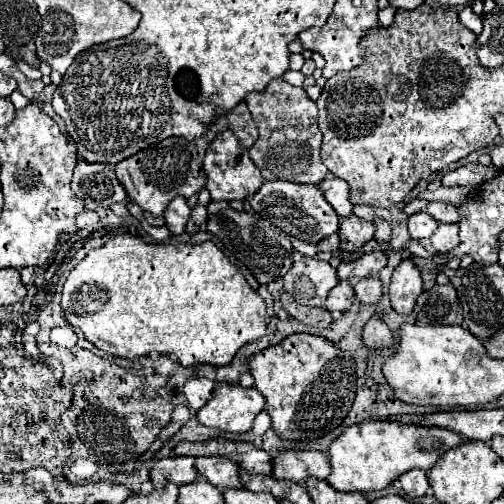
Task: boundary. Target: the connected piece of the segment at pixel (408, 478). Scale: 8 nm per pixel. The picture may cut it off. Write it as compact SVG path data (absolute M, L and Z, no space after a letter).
M414 468L414 470L408 470L406 474L402 474L400 478L400 484L402 484L402 490L410 496L410 498L420 498L426 494L428 490L428 478L426 478L426 472L420 470L420 468Z

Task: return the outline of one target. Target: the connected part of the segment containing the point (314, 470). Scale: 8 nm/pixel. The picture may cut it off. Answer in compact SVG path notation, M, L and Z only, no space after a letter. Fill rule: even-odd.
M288 450L288 452L274 454L274 478L280 478L280 480L290 480L298 484L304 484L304 480L310 476L326 480L330 470L332 468L328 466L328 456L324 456L318 450Z

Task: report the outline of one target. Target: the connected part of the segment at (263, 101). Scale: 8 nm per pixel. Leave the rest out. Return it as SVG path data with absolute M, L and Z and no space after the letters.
M282 78L272 80L266 90L246 96L248 110L260 130L260 138L248 150L252 162L260 168L264 180L290 180L298 184L318 184L328 168L320 160L322 134L318 130L318 108L306 96L304 88L294 88Z

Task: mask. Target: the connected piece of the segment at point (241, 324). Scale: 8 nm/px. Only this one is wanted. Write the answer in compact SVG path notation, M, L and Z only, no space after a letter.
M118 234L114 238L110 238L102 248L94 248L86 254L86 258L70 272L64 290L62 290L62 308L66 314L66 320L76 328L82 330L86 340L90 340L96 348L120 356L120 358L138 358L138 356L146 356L150 352L158 352L158 354L170 354L176 356L176 360L182 366L192 366L192 364L216 364L216 366L224 366L230 364L234 354L248 342L256 342L264 336L266 332L266 304L264 300L248 286L246 278L238 272L238 268L224 256L222 250L216 248L214 242L204 242L204 244L146 244L140 236L132 236L132 234Z

